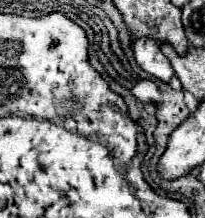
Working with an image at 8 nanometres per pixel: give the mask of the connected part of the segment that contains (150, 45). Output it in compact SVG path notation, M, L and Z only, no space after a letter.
M138 37L134 41L134 57L144 71L148 71L150 75L154 75L156 79L160 79L164 83L168 83L170 77L174 75L170 61L160 53L158 41L154 41L150 37Z

